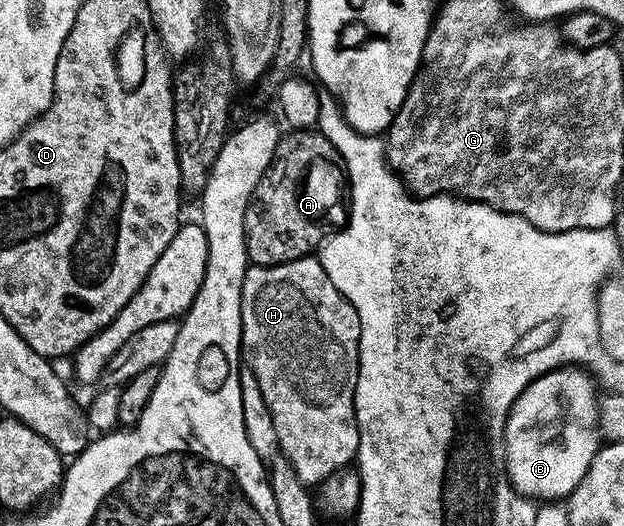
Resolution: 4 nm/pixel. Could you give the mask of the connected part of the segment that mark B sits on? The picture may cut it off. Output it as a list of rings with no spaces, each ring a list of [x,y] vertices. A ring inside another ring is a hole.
[[[561,368],[543,374],[518,396],[504,425],[504,456],[508,478],[524,497],[533,500],[560,500],[574,492],[586,476],[602,445],[602,402],[596,398],[598,382],[584,368]]]

